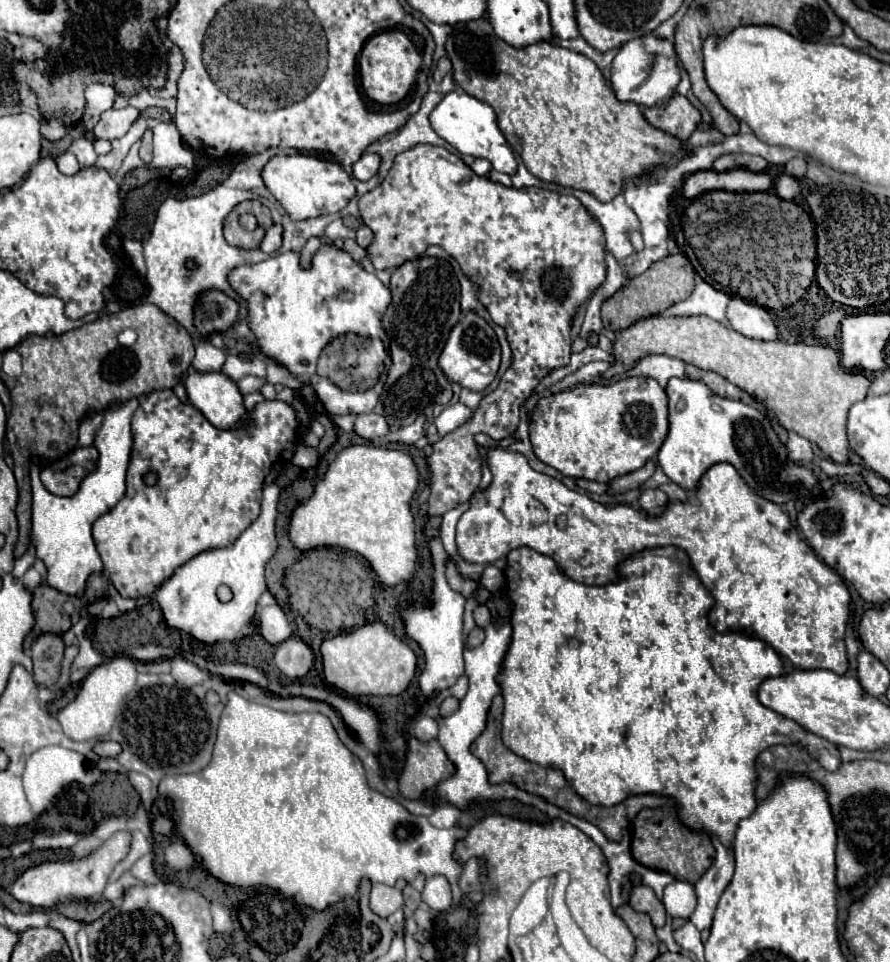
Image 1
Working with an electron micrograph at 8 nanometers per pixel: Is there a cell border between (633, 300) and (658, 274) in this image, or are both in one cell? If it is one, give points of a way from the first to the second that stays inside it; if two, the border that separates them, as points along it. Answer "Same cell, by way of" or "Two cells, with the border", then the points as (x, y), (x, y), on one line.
Same cell, by way of (650, 288)

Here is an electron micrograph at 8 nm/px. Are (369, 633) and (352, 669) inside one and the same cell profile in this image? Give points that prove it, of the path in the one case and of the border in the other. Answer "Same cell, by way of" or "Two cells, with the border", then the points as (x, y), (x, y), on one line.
Same cell, by way of (359, 652)

